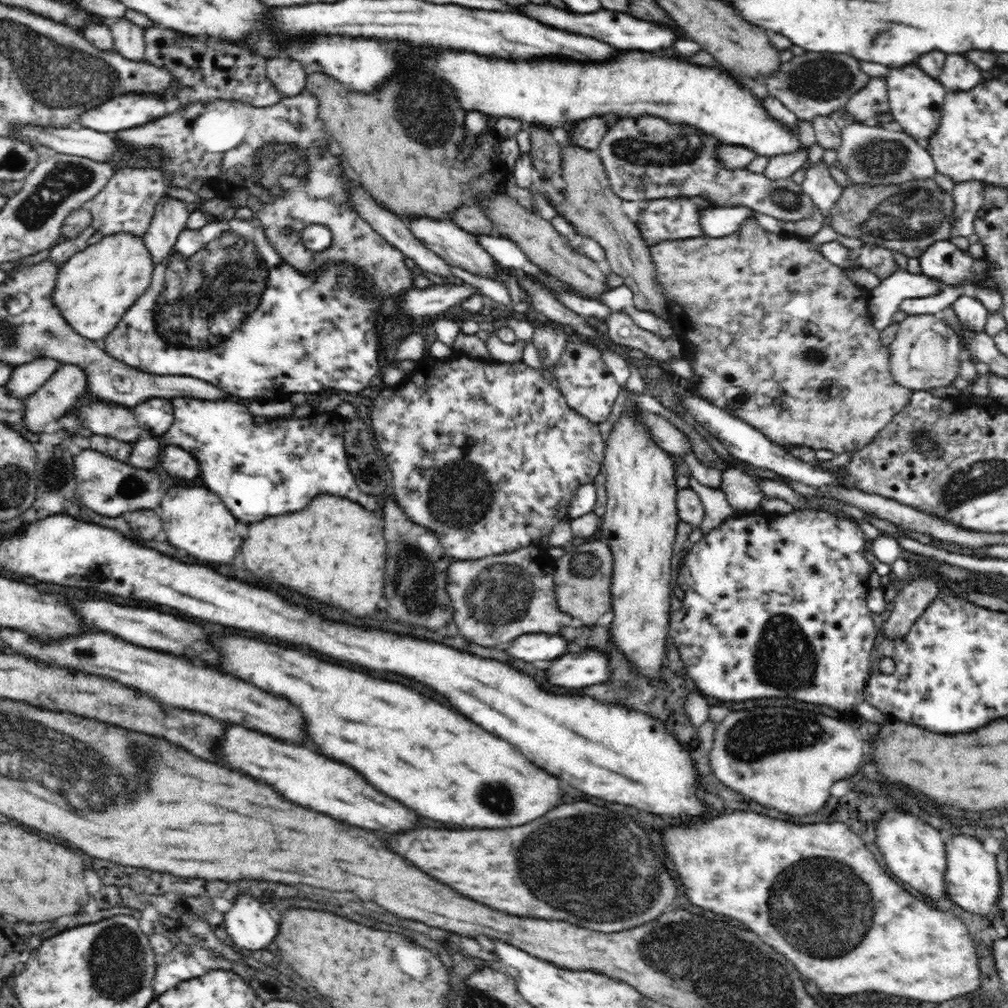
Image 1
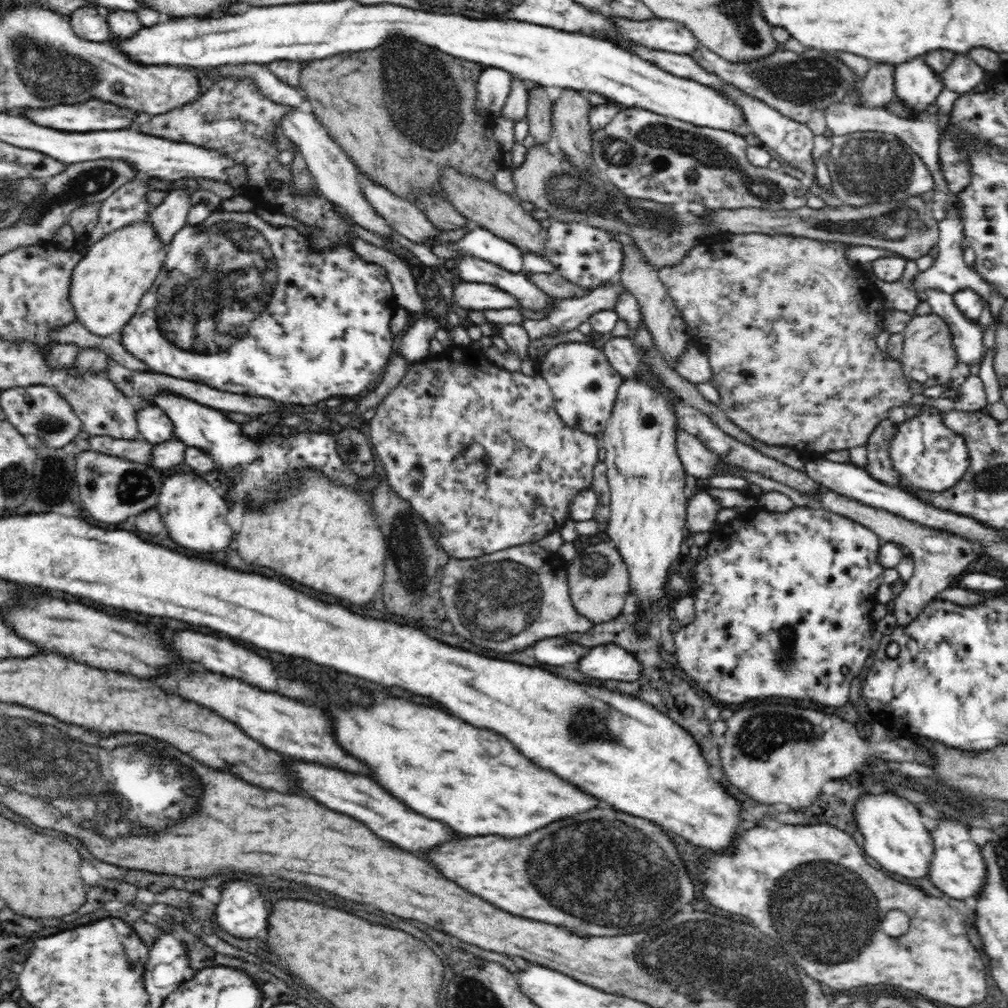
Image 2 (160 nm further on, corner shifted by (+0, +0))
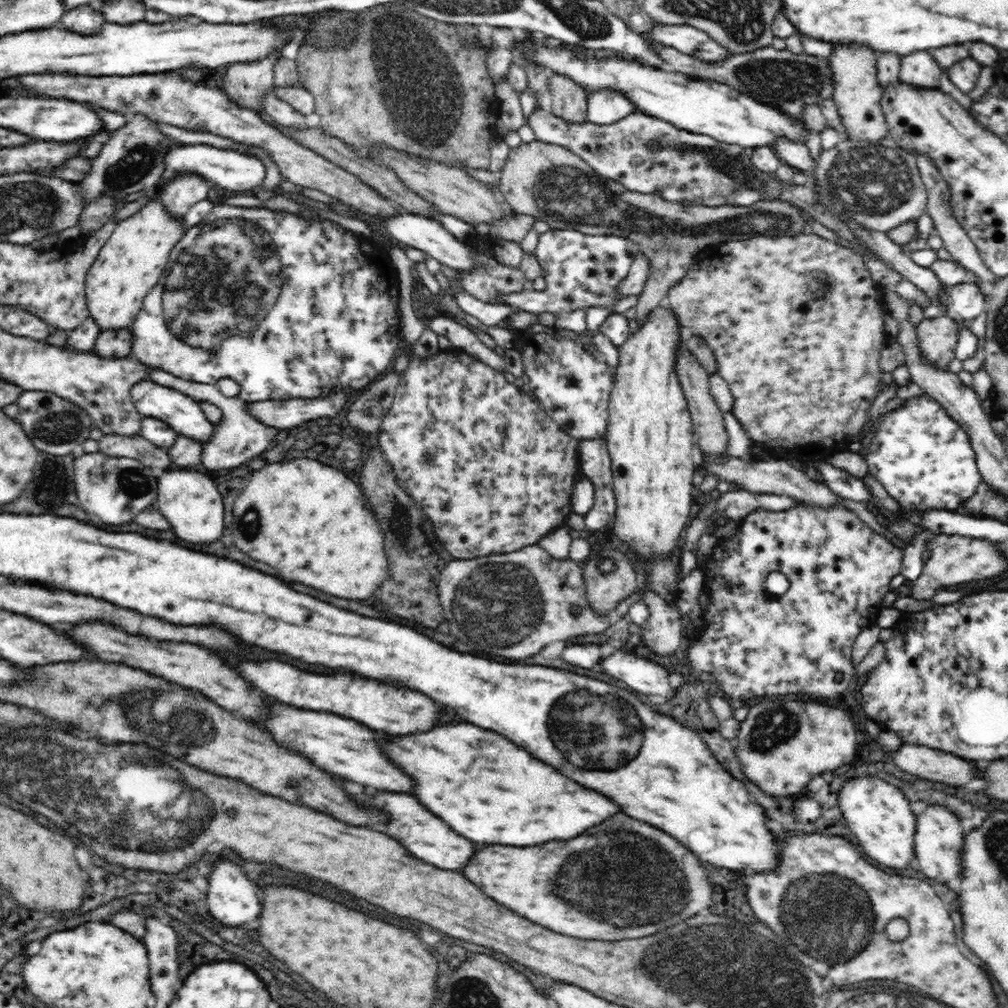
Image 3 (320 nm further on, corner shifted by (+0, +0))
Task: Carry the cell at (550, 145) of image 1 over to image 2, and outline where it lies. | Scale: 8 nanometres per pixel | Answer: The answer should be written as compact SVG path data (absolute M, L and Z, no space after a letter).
M528 85L529 105L527 106L527 121L529 134L534 137L537 144L547 144L550 140L550 128L552 128L552 98L548 96L542 85Z

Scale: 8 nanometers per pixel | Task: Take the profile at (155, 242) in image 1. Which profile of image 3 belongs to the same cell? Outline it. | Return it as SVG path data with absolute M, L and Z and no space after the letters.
M178 173L163 186L160 201L166 207L168 215L182 219L196 202L208 199L211 183L194 173Z

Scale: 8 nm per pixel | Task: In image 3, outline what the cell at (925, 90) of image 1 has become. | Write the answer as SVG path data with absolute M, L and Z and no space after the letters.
M914 52L904 56L900 64L900 81L920 87L920 89L936 89L940 83L942 68L928 52Z

